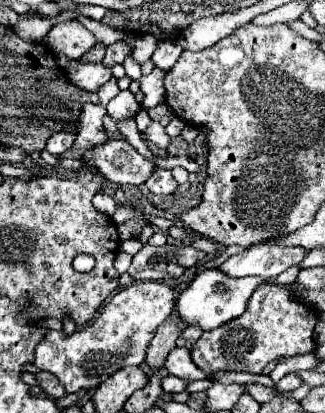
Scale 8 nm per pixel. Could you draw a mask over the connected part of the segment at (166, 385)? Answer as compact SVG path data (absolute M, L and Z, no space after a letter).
M164 376L164 378L162 378L162 390L168 392L168 394L178 392L180 388L184 390L188 384L190 384L188 380L182 380L182 378L178 378L178 376Z

